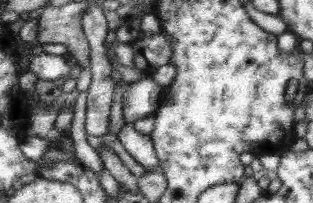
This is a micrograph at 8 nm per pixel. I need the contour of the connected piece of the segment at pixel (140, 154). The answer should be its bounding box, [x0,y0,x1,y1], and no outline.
[117,124,159,171]

